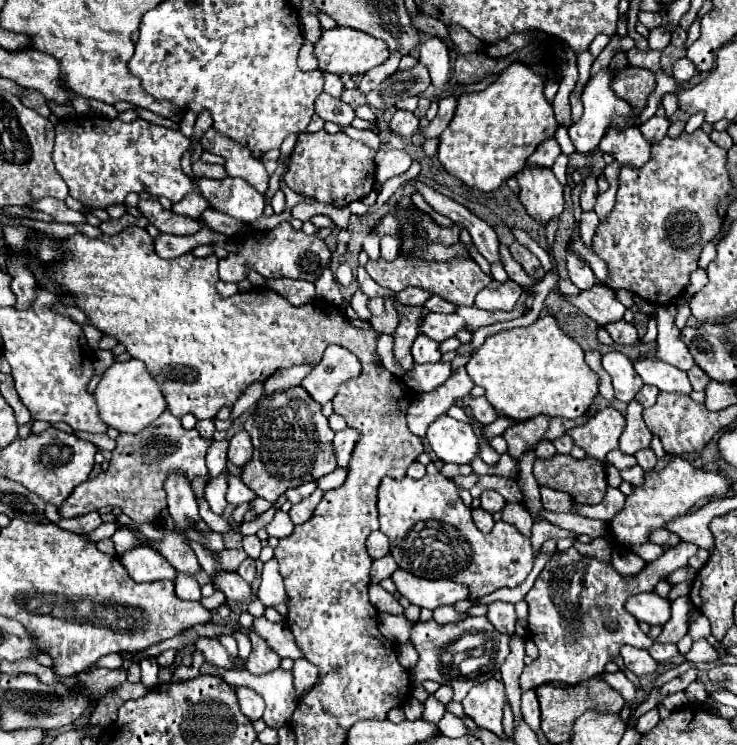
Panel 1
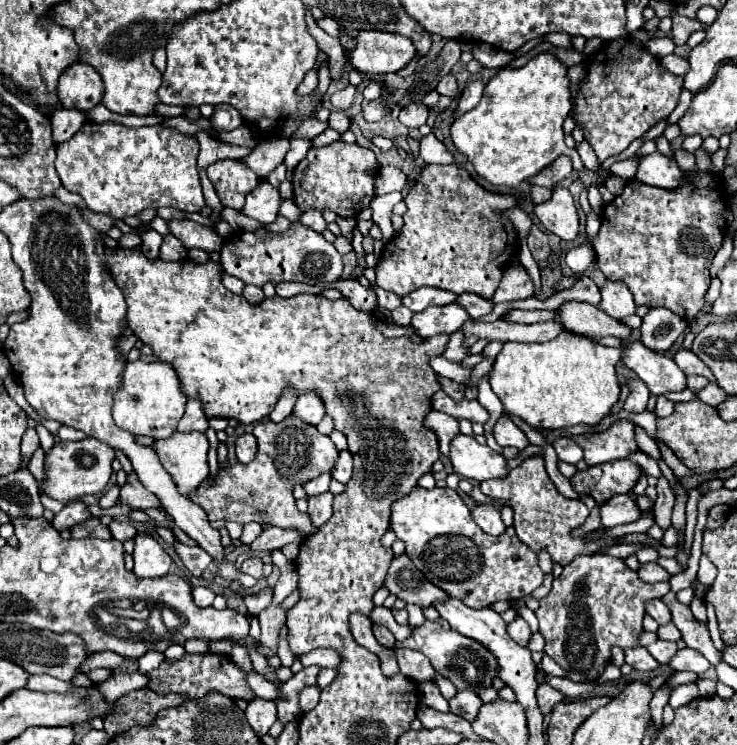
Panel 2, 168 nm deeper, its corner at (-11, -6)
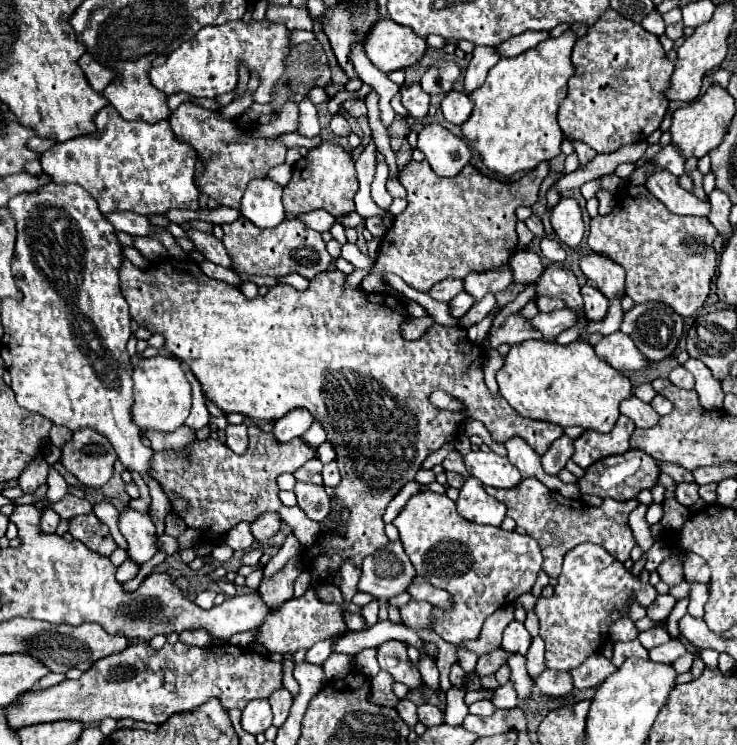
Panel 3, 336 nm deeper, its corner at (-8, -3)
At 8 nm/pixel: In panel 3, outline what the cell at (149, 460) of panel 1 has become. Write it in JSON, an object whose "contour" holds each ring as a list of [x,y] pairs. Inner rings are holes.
{"contour":[[[48,507],[42,513],[42,519],[40,519],[40,531],[42,533],[54,533],[56,527],[58,527],[58,523],[60,523],[60,515],[52,507]]]}

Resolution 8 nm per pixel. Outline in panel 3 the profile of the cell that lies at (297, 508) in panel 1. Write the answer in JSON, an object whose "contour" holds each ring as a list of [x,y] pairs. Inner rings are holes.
{"contour":[[[296,483],[294,487],[298,507],[312,519],[322,521],[330,513],[330,499],[324,491],[324,485],[312,485],[312,483]]]}

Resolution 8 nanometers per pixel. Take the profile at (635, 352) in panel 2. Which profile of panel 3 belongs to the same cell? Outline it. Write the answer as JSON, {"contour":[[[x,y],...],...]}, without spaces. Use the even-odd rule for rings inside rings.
{"contour":[[[622,331],[604,335],[594,345],[594,351],[600,359],[604,359],[610,367],[614,367],[618,371],[638,371],[638,369],[648,367],[644,355],[636,349],[632,339],[628,335],[624,335]]]}

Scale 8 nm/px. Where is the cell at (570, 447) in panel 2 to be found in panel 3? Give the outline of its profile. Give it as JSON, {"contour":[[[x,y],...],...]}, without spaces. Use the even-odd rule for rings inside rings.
{"contour":[[[562,435],[562,437],[556,439],[556,441],[552,443],[552,447],[544,453],[544,457],[542,457],[542,467],[544,467],[544,471],[546,471],[548,475],[558,475],[560,469],[564,469],[564,465],[568,463],[568,459],[570,459],[572,453],[574,453],[574,445],[572,445],[572,443],[574,443],[574,441],[572,441],[570,437]]]}

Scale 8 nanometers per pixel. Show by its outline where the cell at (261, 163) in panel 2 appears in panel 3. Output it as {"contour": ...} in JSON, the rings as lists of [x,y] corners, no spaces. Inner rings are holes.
{"contour":[[[278,165],[278,167],[274,167],[270,173],[268,173],[268,177],[272,179],[272,181],[276,181],[276,183],[280,183],[280,187],[286,187],[288,185],[288,181],[290,181],[290,177],[292,177],[292,167],[290,165]]]}

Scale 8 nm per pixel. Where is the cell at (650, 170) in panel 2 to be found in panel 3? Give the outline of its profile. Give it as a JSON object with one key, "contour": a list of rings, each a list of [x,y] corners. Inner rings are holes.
{"contour":[[[658,171],[652,173],[646,181],[648,191],[652,191],[654,197],[658,197],[668,211],[676,213],[676,215],[708,215],[710,205],[702,203],[700,199],[696,199],[690,191],[684,191],[676,177],[670,175],[668,171]]]}

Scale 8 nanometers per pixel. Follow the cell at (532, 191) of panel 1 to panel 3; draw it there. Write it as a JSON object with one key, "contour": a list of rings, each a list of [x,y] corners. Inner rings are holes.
{"contour":[[[560,199],[560,203],[552,209],[552,227],[562,243],[568,247],[578,247],[584,237],[584,221],[582,209],[576,199]]]}

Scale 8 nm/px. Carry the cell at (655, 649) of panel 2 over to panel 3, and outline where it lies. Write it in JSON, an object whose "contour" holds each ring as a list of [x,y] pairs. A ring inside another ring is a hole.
{"contour":[[[654,627],[654,629],[648,629],[648,631],[640,633],[640,635],[638,635],[638,641],[640,641],[646,649],[652,649],[652,647],[658,647],[658,645],[662,645],[662,643],[668,643],[670,637],[668,637],[668,633],[666,633],[664,629]]]}

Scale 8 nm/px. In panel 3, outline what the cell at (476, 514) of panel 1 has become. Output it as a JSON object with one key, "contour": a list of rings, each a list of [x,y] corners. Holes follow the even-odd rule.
{"contour":[[[476,477],[466,479],[456,499],[456,511],[478,525],[500,525],[506,517],[506,507],[498,499],[490,497]]]}

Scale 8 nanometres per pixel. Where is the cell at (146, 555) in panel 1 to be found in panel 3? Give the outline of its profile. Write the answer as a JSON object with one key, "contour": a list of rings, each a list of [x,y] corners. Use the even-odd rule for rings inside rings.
{"contour":[[[126,507],[118,517],[118,527],[128,541],[128,555],[136,563],[142,565],[156,555],[156,527],[148,513],[140,513],[132,507]]]}

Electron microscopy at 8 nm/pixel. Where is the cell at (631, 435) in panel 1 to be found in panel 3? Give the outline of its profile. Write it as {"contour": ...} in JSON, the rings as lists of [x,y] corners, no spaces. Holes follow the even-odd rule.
{"contour":[[[686,553],[684,575],[686,575],[686,583],[708,583],[710,581],[710,567],[702,557],[698,557],[694,553]]]}

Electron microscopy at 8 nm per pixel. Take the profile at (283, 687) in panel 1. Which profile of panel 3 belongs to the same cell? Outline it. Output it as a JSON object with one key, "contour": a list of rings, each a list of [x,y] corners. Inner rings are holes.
{"contour":[[[324,639],[324,641],[316,643],[314,647],[310,647],[308,653],[306,653],[306,661],[322,665],[328,659],[328,655],[332,653],[332,643],[334,643],[332,639]]]}

